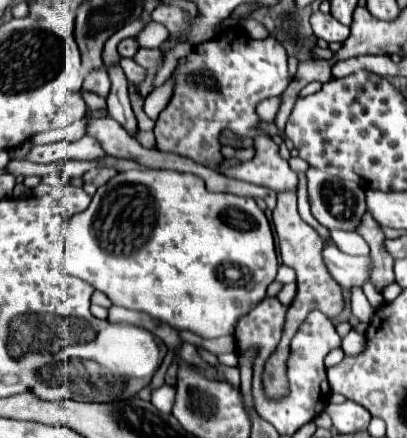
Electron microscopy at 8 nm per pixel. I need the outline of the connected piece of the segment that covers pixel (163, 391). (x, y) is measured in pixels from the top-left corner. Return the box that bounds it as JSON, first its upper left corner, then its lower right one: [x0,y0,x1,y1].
[151,388,175,412]

